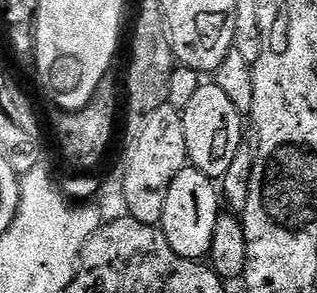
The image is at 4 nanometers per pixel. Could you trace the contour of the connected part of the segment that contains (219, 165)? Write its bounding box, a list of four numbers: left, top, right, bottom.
[181,83,243,179]

